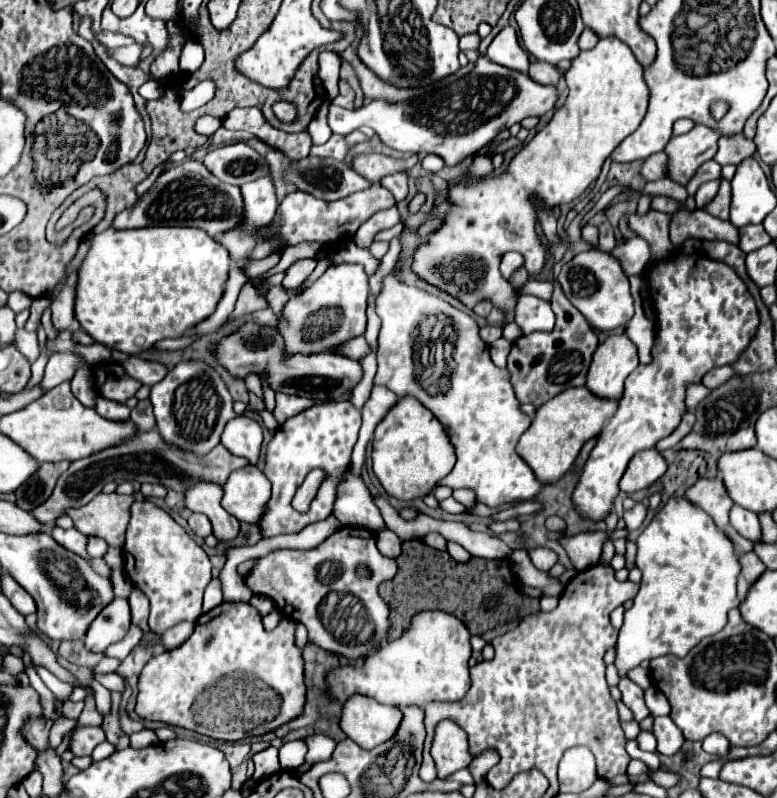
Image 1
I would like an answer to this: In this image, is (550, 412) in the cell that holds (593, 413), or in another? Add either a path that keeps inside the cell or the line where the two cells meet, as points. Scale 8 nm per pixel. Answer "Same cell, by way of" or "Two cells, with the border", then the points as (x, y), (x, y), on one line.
Same cell, by way of (572, 410)

